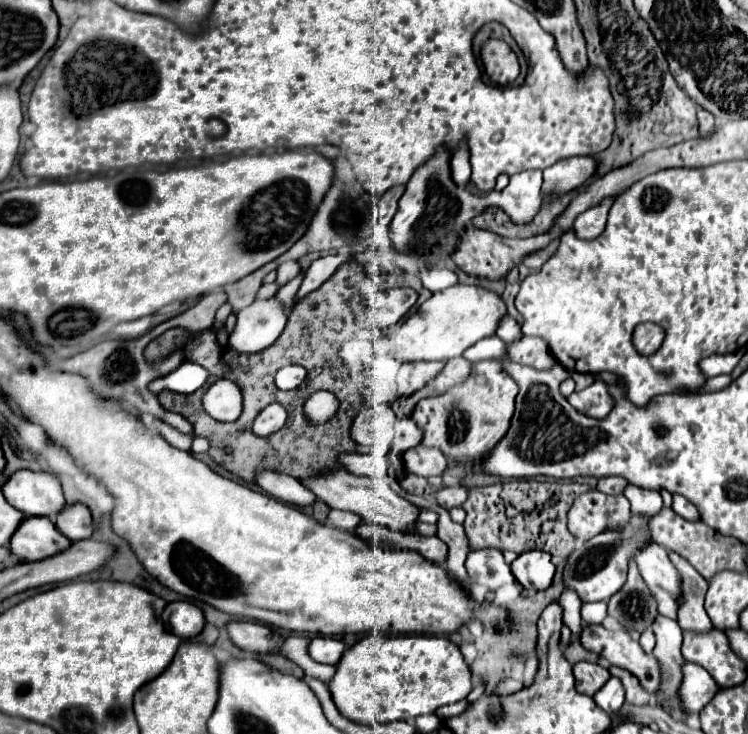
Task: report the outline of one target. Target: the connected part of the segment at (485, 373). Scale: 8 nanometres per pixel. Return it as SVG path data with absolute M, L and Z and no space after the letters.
M488 359L472 363L472 373L460 385L450 387L442 395L434 395L416 403L412 417L418 427L424 431L424 445L434 445L444 451L452 459L452 467L448 475L454 479L462 479L474 471L474 463L486 455L508 431L514 399L518 393L518 385L506 373L500 359Z

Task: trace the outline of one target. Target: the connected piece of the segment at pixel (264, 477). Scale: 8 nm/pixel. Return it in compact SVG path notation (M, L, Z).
M258 471L256 485L270 497L292 505L312 505L316 497L294 477L278 471Z

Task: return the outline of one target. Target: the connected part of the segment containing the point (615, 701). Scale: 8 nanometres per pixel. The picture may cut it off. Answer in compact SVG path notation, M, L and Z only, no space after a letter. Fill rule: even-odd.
M610 677L606 685L594 695L594 701L610 715L614 715L624 703L624 687L618 677Z

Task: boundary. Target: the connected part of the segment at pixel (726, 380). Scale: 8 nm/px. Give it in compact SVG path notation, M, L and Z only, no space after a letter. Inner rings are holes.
M720 375L720 377L708 379L706 383L708 383L708 385L702 389L704 393L706 393L706 391L718 391L718 389L724 389L724 387L728 387L728 385L732 383L732 377L730 377L730 375Z

